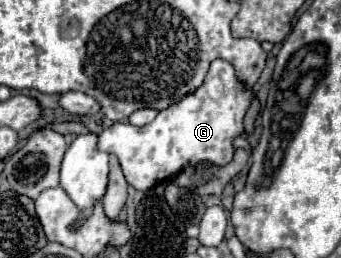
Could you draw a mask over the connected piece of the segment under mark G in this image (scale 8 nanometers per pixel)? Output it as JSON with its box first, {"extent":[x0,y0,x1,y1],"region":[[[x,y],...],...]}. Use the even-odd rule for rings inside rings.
{"extent":[97,59,251,191],"region":[[[217,59],[209,67],[205,83],[195,93],[189,93],[179,103],[159,111],[145,127],[135,127],[125,121],[113,123],[97,135],[97,149],[115,153],[125,179],[135,189],[147,191],[165,181],[167,175],[181,171],[185,165],[197,165],[201,161],[211,161],[213,165],[229,163],[235,151],[233,139],[243,133],[243,117],[251,101],[251,89],[241,89],[233,67],[227,61]]]}

